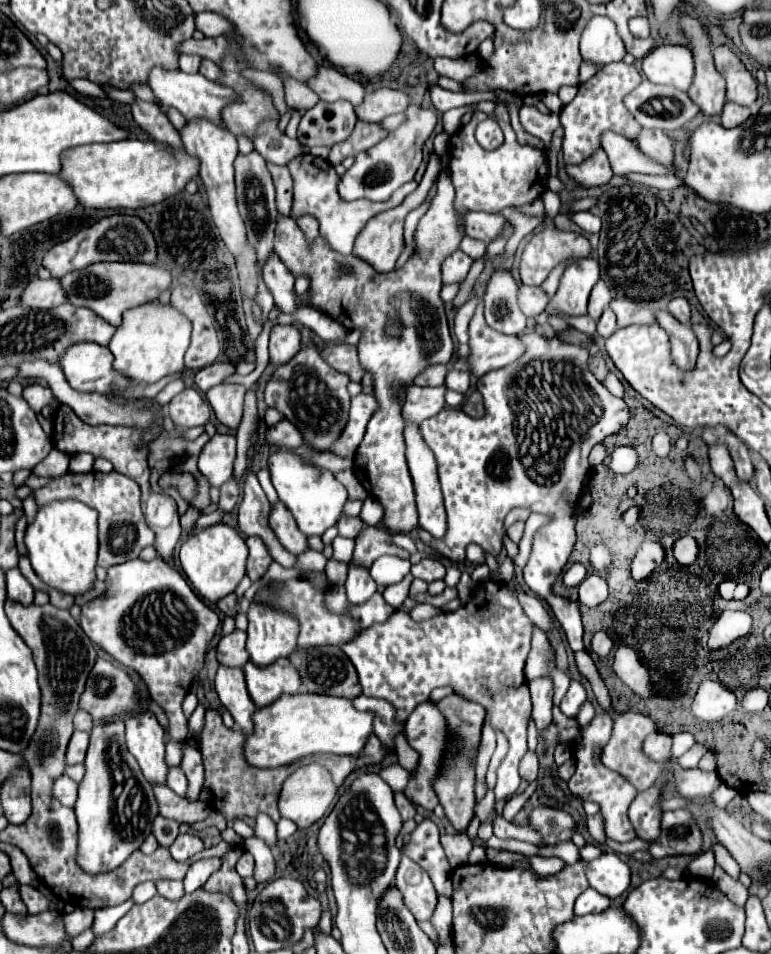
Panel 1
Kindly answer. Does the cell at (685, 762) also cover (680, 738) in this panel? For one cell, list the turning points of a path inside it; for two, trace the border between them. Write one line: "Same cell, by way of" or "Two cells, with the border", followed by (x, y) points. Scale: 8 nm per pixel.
Two cells, with the border (676, 758), (681, 757), (681, 755), (684, 755), (687, 751), (689, 751), (689, 749), (691, 749), (691, 747), (698, 740)

